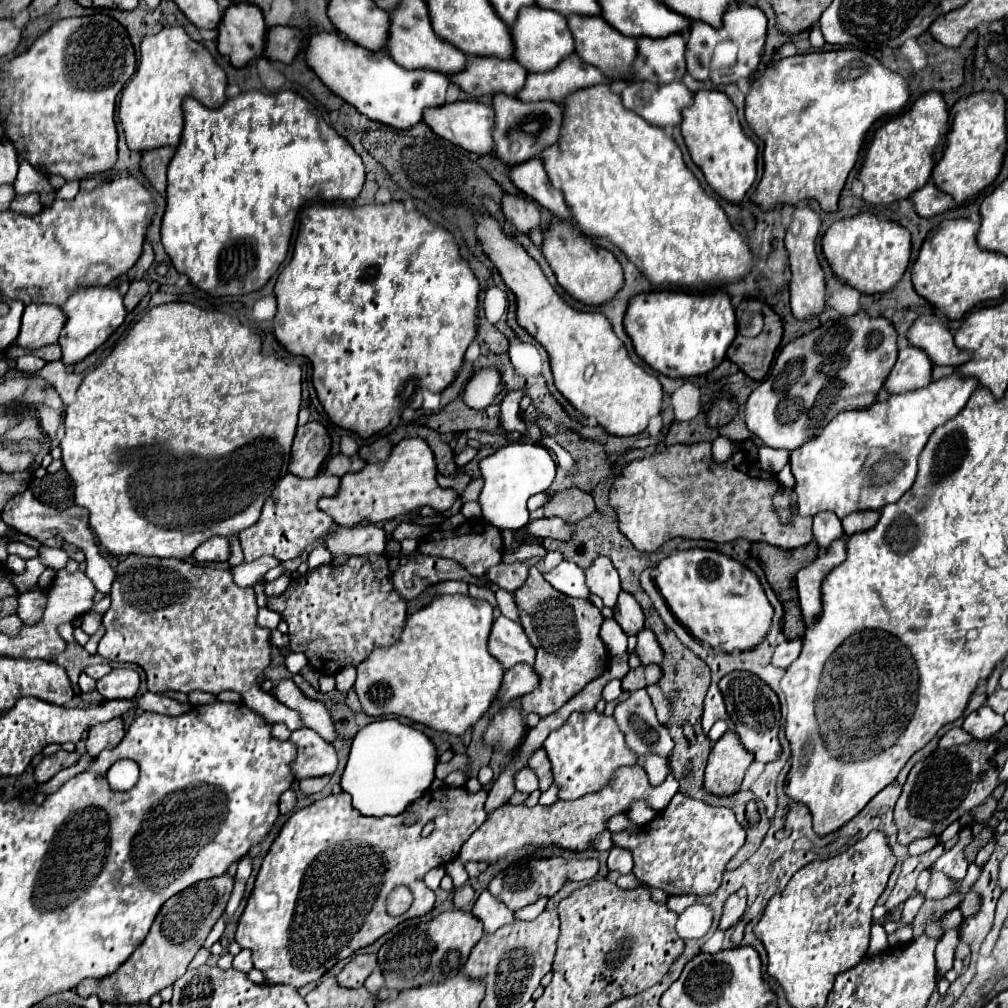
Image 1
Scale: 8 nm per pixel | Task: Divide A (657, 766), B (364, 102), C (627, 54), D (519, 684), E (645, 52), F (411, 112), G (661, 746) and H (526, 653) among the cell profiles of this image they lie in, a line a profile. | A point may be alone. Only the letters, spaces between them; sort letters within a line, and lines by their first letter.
A
B F
C
D
E
G
H

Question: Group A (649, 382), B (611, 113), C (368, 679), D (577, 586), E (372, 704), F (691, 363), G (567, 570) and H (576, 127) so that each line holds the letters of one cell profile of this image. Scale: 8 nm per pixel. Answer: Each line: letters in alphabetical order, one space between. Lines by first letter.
A
B H
C E
D G
F

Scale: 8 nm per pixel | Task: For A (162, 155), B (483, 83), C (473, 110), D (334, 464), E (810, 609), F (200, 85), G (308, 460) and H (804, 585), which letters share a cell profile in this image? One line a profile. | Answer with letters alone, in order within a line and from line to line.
A
B
C
D
E H
F
G

